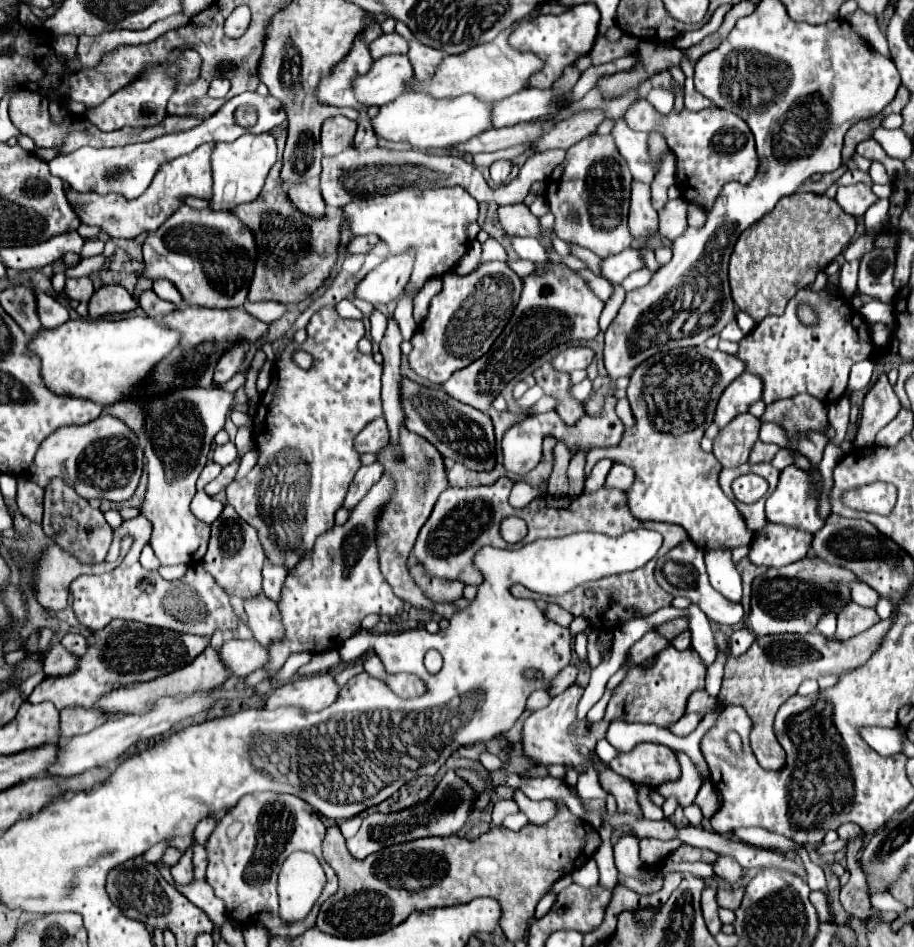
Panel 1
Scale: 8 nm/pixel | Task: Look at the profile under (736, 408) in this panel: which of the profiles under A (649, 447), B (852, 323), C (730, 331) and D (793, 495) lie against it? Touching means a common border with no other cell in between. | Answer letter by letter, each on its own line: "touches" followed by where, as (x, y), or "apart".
A: touches (722, 393)
B: touches (760, 380)
C: apart
D: apart

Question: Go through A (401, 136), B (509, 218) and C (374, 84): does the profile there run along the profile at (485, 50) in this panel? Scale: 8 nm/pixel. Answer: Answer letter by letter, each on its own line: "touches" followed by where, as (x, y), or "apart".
A: touches (451, 98)
B: apart
C: touches (409, 83)

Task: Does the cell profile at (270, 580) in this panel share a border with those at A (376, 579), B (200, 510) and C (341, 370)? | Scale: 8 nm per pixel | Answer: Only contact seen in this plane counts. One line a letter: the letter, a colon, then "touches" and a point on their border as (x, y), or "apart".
A: touches (283, 586)
B: apart
C: touches (277, 564)

